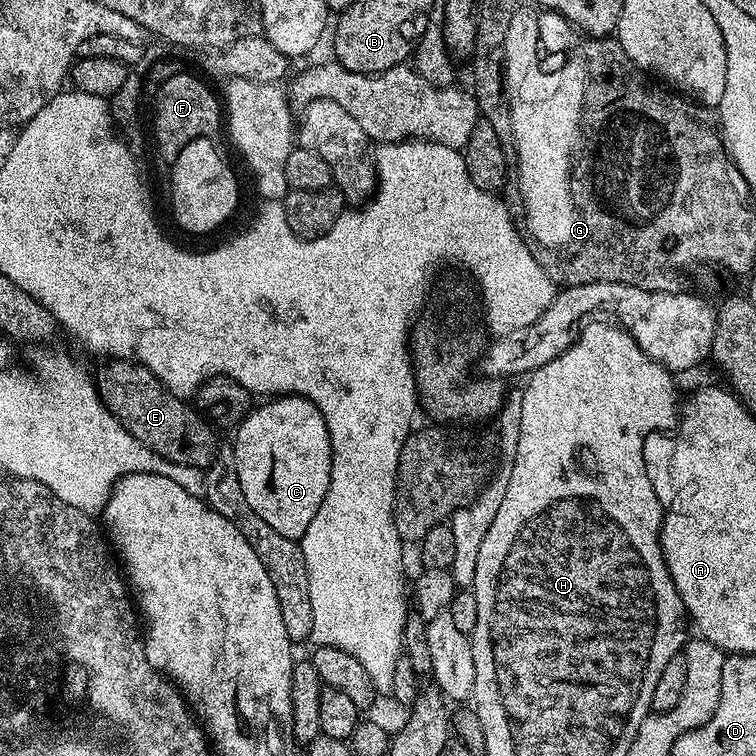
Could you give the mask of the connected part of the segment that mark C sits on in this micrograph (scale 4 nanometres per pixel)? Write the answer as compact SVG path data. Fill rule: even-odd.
M278 396L257 403L241 424L236 425L234 435L236 437L232 440L230 451L236 463L246 506L250 506L250 510L254 510L262 522L278 530L282 538L300 541L306 534L306 526L310 526L314 514L318 514L318 506L322 506L330 486L332 447L330 434L326 430L326 418L322 418L318 406L304 396Z

